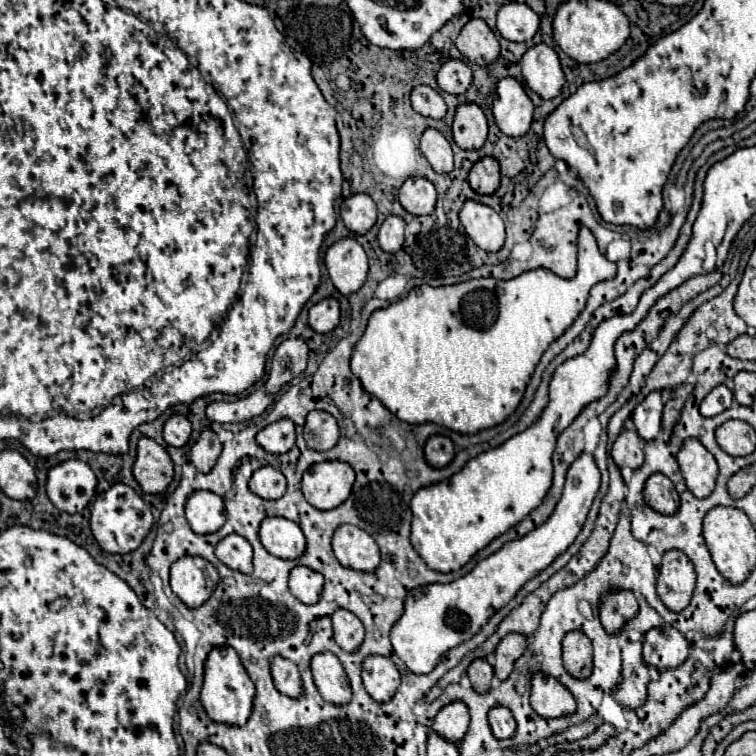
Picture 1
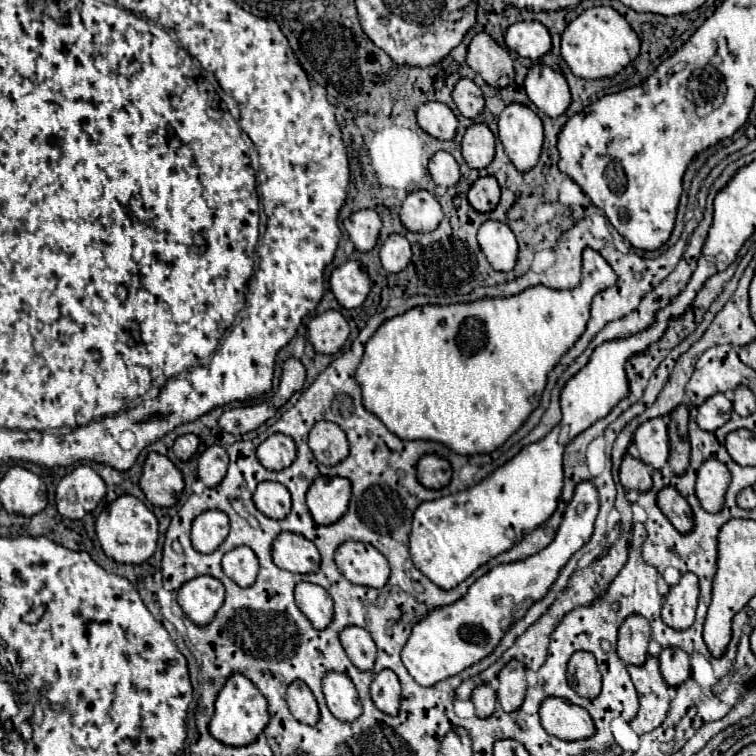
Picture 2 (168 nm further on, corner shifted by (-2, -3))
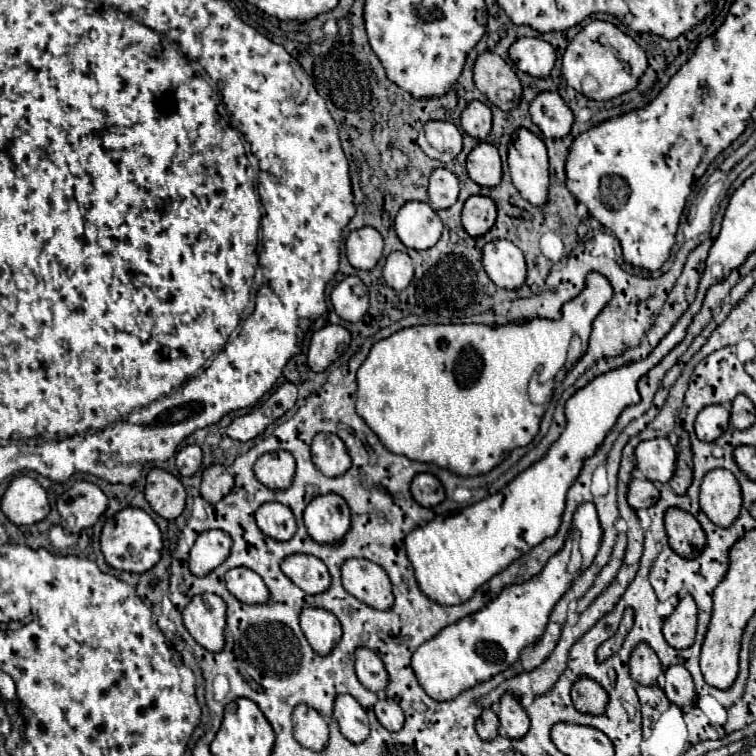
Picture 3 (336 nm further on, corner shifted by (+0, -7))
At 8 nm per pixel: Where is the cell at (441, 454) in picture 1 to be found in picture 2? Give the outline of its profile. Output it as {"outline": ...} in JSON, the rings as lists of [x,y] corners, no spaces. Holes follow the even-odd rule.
{"outline":[[[427,454],[417,464],[417,478],[425,488],[439,490],[445,488],[451,480],[451,464],[435,454]]]}

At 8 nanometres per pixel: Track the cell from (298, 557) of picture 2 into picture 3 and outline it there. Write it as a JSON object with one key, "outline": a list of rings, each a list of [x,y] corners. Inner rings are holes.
{"outline":[[[289,554],[281,562],[283,574],[307,594],[319,594],[329,588],[329,572],[325,564],[309,554]]]}

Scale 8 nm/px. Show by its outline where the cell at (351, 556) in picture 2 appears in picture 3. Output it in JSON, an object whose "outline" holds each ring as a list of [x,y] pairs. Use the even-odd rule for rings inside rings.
{"outline":[[[349,558],[341,566],[341,582],[343,588],[359,598],[361,602],[387,610],[393,604],[393,594],[391,594],[391,582],[387,572],[365,558]]]}

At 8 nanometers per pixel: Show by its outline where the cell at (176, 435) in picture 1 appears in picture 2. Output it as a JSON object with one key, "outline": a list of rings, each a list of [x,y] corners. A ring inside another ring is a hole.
{"outline":[[[185,434],[175,440],[173,452],[181,462],[187,462],[197,452],[197,446],[199,446],[199,438],[195,434]]]}

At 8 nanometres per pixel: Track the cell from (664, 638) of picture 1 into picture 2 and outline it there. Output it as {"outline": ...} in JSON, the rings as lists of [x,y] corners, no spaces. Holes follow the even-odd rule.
{"outline":[[[665,648],[661,652],[659,664],[661,664],[661,674],[663,674],[665,682],[673,688],[683,684],[691,676],[689,656],[687,656],[687,652],[683,652],[679,648]]]}

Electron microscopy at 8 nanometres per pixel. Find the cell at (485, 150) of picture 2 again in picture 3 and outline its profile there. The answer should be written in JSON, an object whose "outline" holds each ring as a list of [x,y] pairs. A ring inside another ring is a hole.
{"outline":[[[479,142],[467,156],[467,172],[481,186],[495,186],[501,180],[501,158],[493,144]]]}

